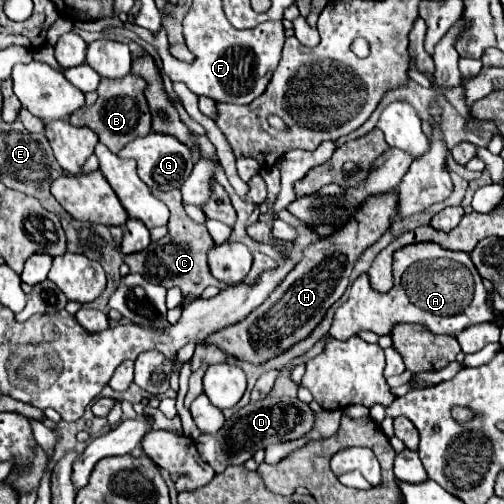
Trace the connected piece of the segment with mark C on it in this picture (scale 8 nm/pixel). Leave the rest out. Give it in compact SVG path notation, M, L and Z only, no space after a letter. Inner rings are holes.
M153 190L153 196L157 196L163 204L167 204L167 208L171 212L169 234L157 242L151 242L149 248L145 248L141 252L123 256L123 262L131 268L131 272L145 276L145 280L149 280L149 282L161 284L165 288L179 286L185 296L199 298L201 292L211 284L217 288L225 288L225 284L217 282L207 268L207 252L213 248L213 238L203 224L197 224L187 216L183 204L181 204L181 192L179 190L169 190L169 192Z

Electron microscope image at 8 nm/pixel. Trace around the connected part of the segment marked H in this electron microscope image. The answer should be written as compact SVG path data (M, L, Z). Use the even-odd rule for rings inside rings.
M393 192L393 196L385 196L385 200L369 200L369 204L365 204L365 208L357 212L357 220L349 220L349 224L345 224L345 228L341 228L341 232L337 232L333 240L317 240L315 244L311 244L303 252L303 258L297 262L293 272L289 272L281 286L271 292L265 304L257 306L245 320L213 332L203 342L215 344L227 354L241 356L243 360L259 364L289 348L297 340L309 336L311 330L321 322L325 312L331 308L331 304L335 304L343 296L357 256L367 246L379 240L379 236L389 228L389 220L395 214L397 192Z

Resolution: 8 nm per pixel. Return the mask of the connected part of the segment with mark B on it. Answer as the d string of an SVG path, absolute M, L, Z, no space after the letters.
M127 74L121 80L103 78L97 88L97 94L99 94L97 102L93 106L83 106L77 112L73 112L69 122L73 126L91 128L99 136L99 142L117 154L127 142L151 132L151 112L143 96L143 90L145 90L145 82L133 74Z

